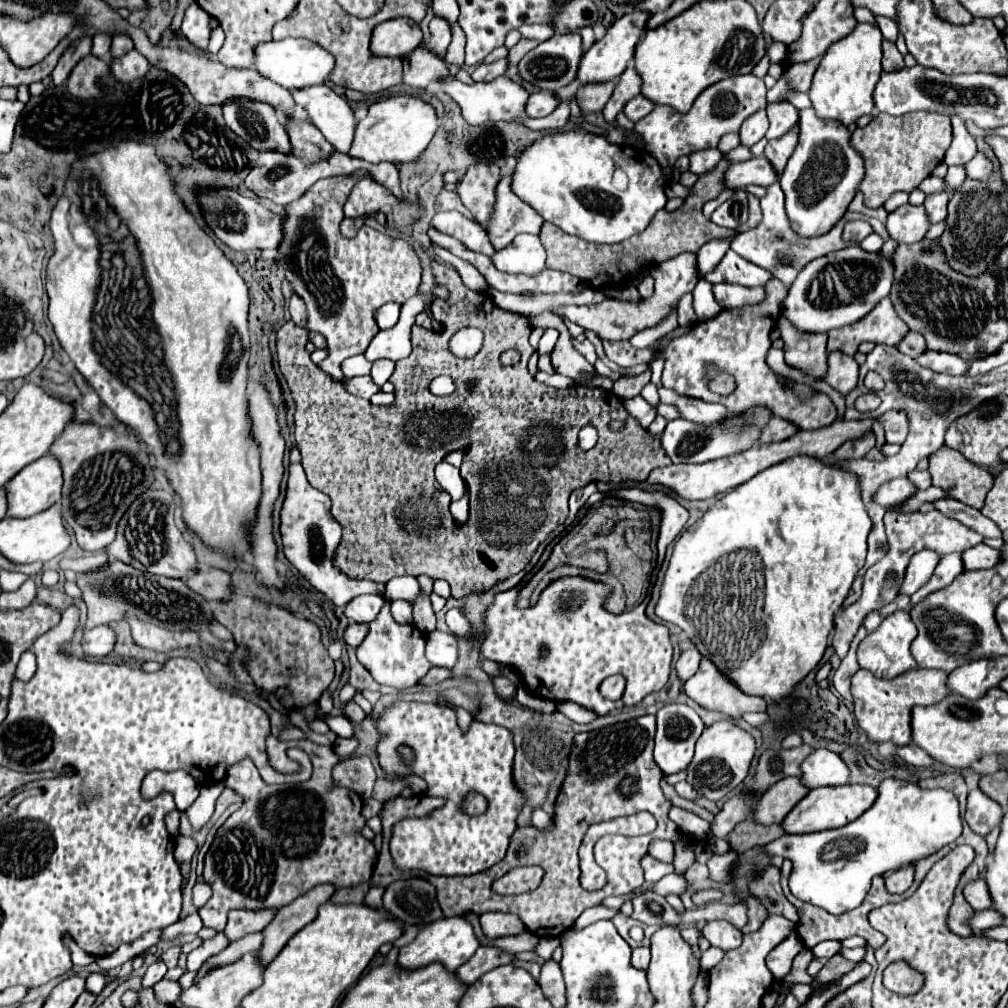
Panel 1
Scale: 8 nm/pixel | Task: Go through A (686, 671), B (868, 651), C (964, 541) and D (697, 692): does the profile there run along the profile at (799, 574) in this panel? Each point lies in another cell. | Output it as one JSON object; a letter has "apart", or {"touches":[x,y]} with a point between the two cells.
{"A":{"touches":[697,649]},"B":"apart","C":{"touches":[834,618]},"D":{"touches":[731,680]}}

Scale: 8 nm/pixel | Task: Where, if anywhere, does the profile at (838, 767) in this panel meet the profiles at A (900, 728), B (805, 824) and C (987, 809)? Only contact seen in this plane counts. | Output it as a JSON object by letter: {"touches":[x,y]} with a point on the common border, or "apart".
{"A":"apart","B":{"touches":[828,786]},"C":"apart"}

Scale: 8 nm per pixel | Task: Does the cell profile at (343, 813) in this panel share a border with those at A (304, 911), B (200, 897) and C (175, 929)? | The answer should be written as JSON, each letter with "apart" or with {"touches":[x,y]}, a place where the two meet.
{"A":{"touches":[308,891]},"B":{"touches":[210,896]},"C":{"touches":[201,918]}}

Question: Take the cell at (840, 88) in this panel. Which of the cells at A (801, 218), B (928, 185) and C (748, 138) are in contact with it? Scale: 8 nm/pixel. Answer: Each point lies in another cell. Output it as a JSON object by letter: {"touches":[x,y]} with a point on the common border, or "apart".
{"A":{"touches":[828,118]},"B":"apart","C":"apart"}

